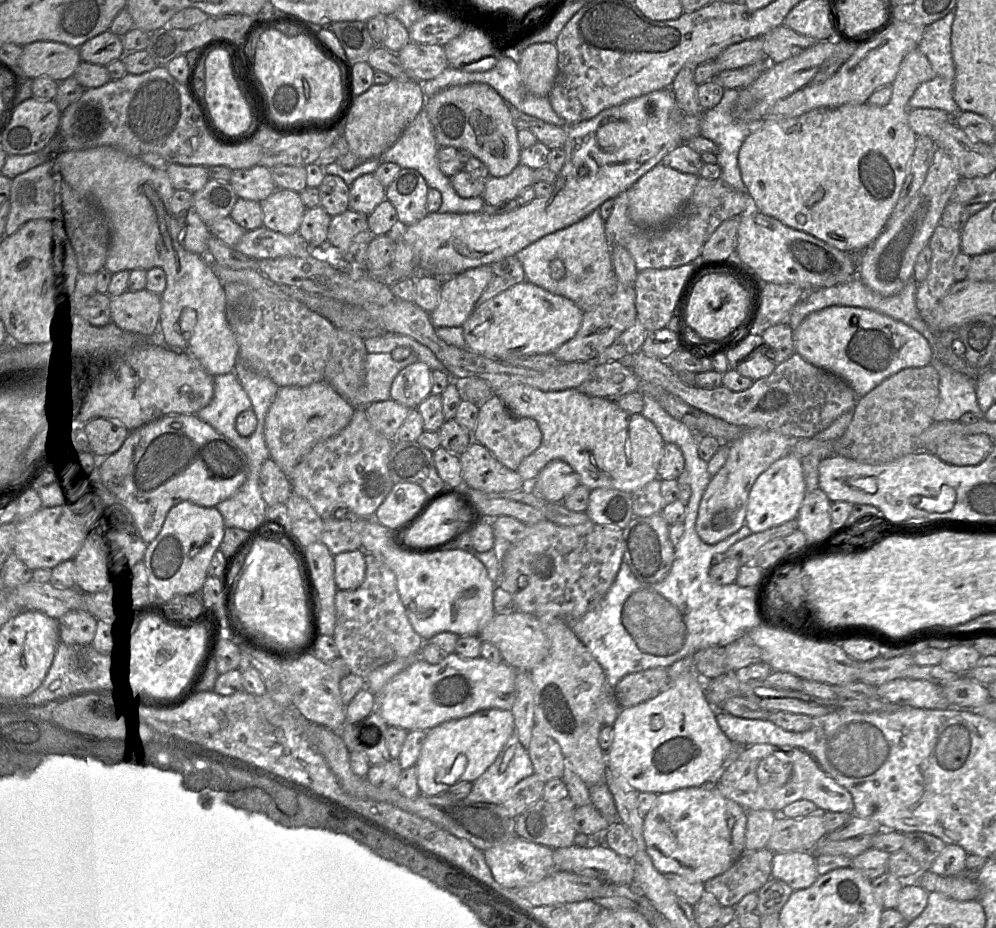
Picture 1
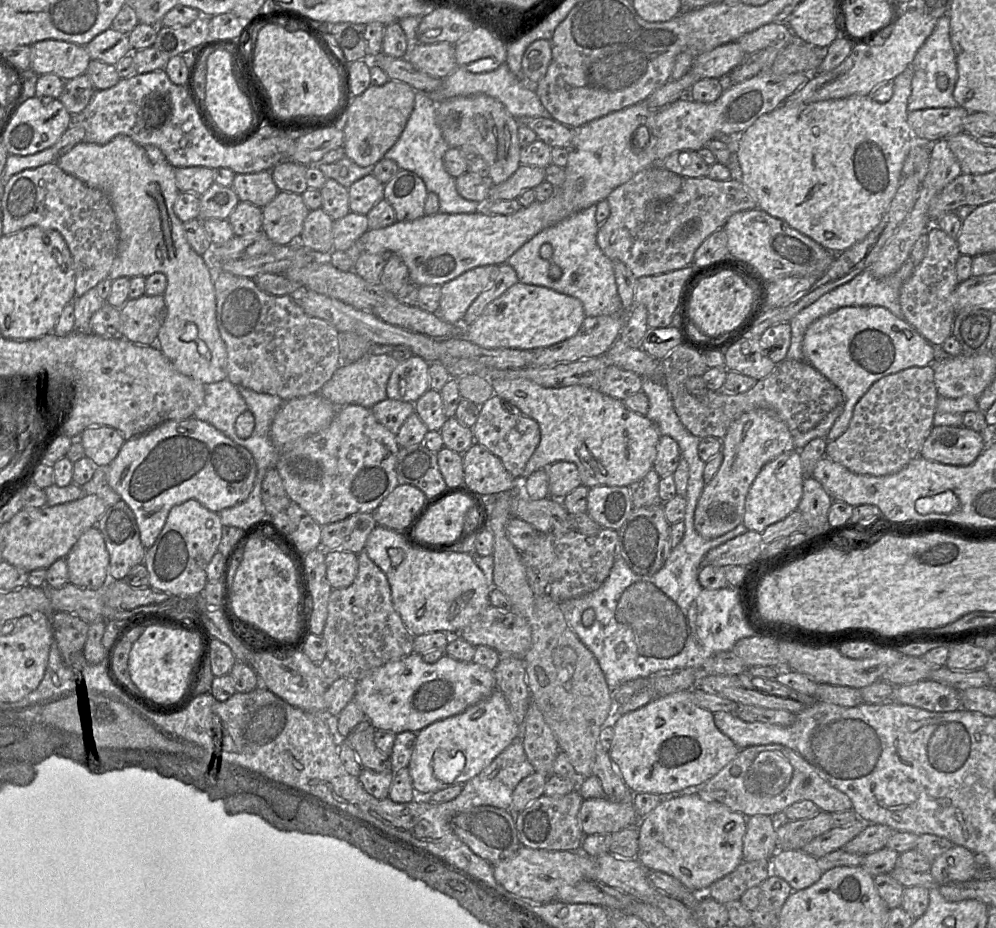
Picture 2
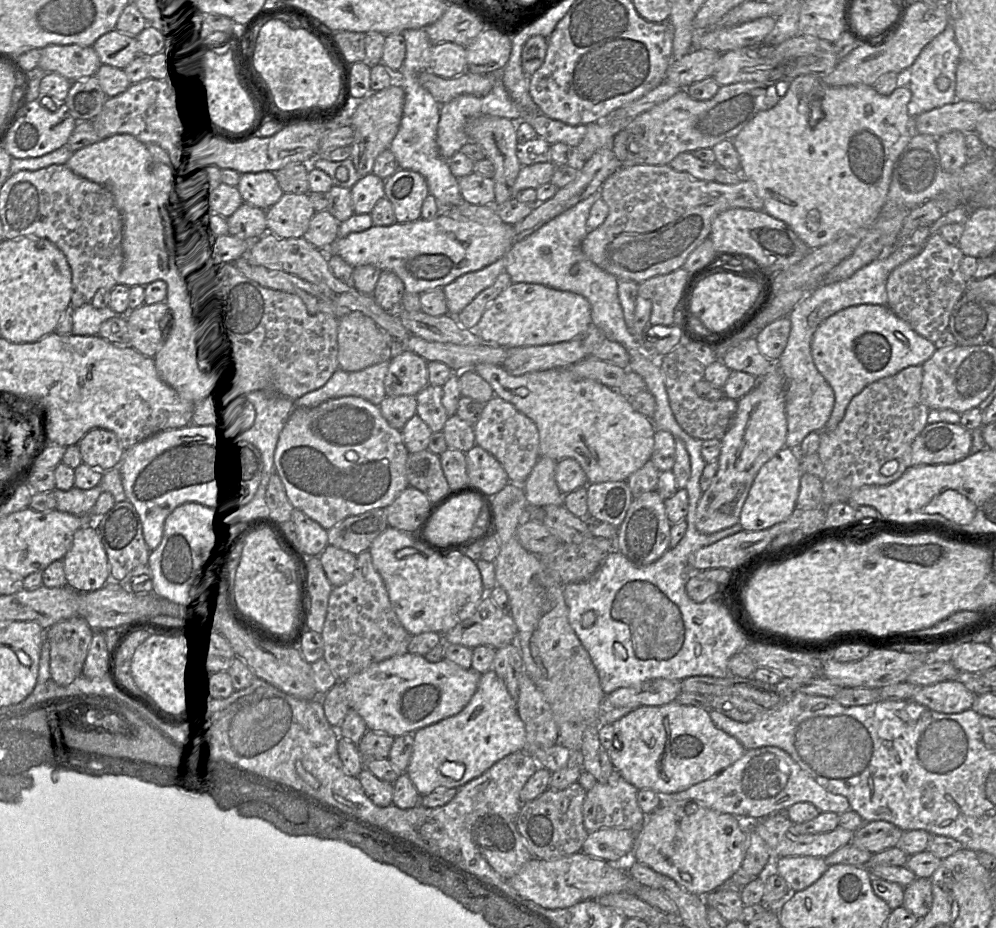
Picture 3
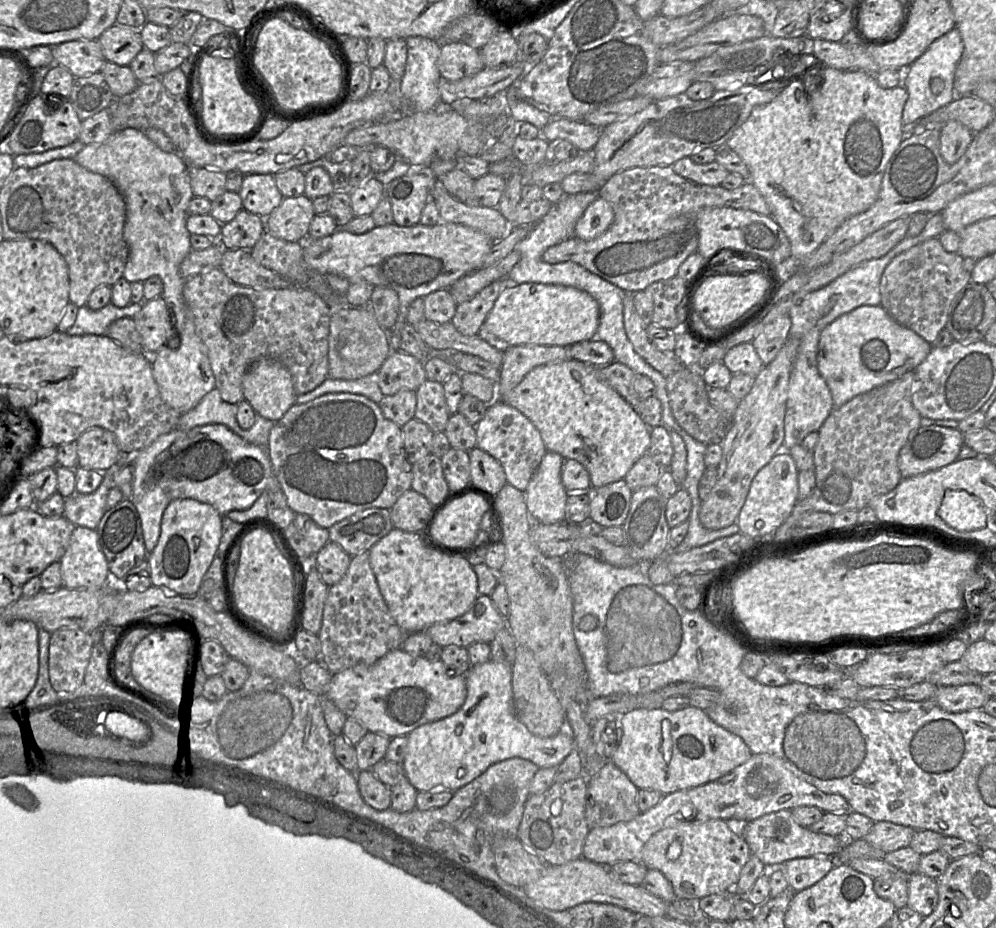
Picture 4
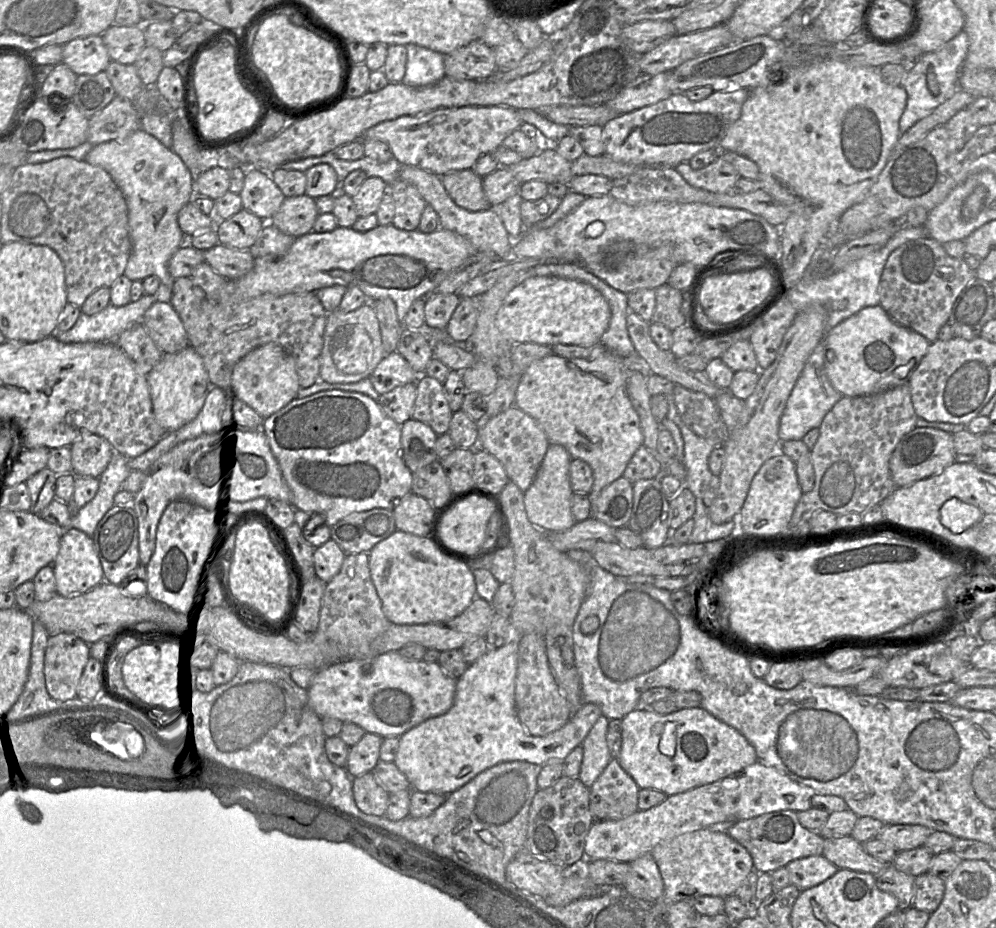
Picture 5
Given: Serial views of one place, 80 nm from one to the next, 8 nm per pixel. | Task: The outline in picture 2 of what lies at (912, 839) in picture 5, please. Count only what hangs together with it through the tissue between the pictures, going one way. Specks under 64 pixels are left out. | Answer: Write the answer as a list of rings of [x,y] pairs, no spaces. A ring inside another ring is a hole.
[[[867,824],[861,833],[843,846],[848,853],[865,856],[886,846],[894,831],[882,824]]]

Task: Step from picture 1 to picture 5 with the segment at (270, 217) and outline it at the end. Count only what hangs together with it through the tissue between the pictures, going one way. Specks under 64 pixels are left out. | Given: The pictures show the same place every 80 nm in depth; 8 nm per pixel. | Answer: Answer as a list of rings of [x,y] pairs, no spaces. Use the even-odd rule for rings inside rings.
[[[308,195],[286,197],[268,223],[294,238],[313,231],[319,215],[315,199]]]

